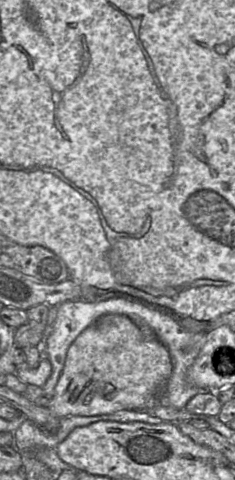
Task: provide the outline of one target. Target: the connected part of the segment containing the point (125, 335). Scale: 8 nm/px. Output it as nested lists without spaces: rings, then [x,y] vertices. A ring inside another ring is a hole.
[[[106,314],[69,347],[48,409],[60,419],[150,409],[164,403],[172,370],[169,351],[157,337],[148,338],[127,315]]]

